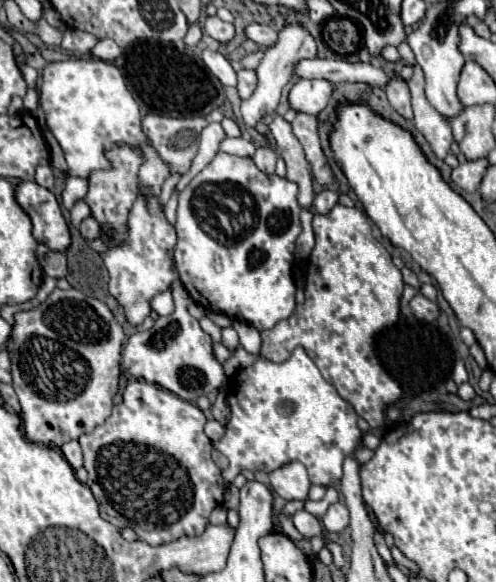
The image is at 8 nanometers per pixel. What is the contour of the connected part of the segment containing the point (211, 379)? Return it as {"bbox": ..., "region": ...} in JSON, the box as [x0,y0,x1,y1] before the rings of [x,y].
{"bbox":[121,282,227,402],"region":[[[173,282],[171,292],[175,300],[175,312],[169,316],[161,316],[151,330],[135,332],[127,340],[123,348],[121,370],[127,372],[131,378],[159,384],[161,388],[177,394],[179,398],[195,402],[199,396],[217,390],[227,380],[227,374],[213,356],[211,336],[205,334],[199,322],[187,312],[191,298],[181,286],[181,282]]]}

